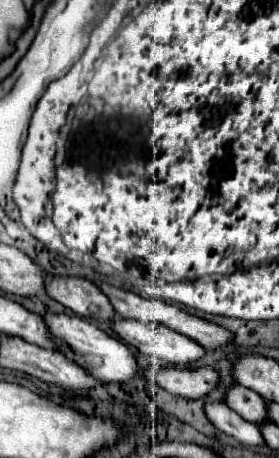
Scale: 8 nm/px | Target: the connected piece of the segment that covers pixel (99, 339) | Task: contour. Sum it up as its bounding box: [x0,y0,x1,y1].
[42,312,138,382]

